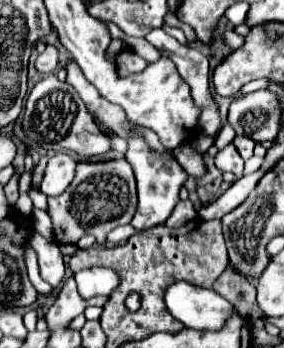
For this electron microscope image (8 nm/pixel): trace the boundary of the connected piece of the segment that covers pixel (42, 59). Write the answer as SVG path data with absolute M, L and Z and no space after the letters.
M46 47L46 51L38 55L38 59L36 59L36 69L42 73L42 75L46 75L46 73L52 73L54 69L58 67L58 51L56 51L56 47Z

